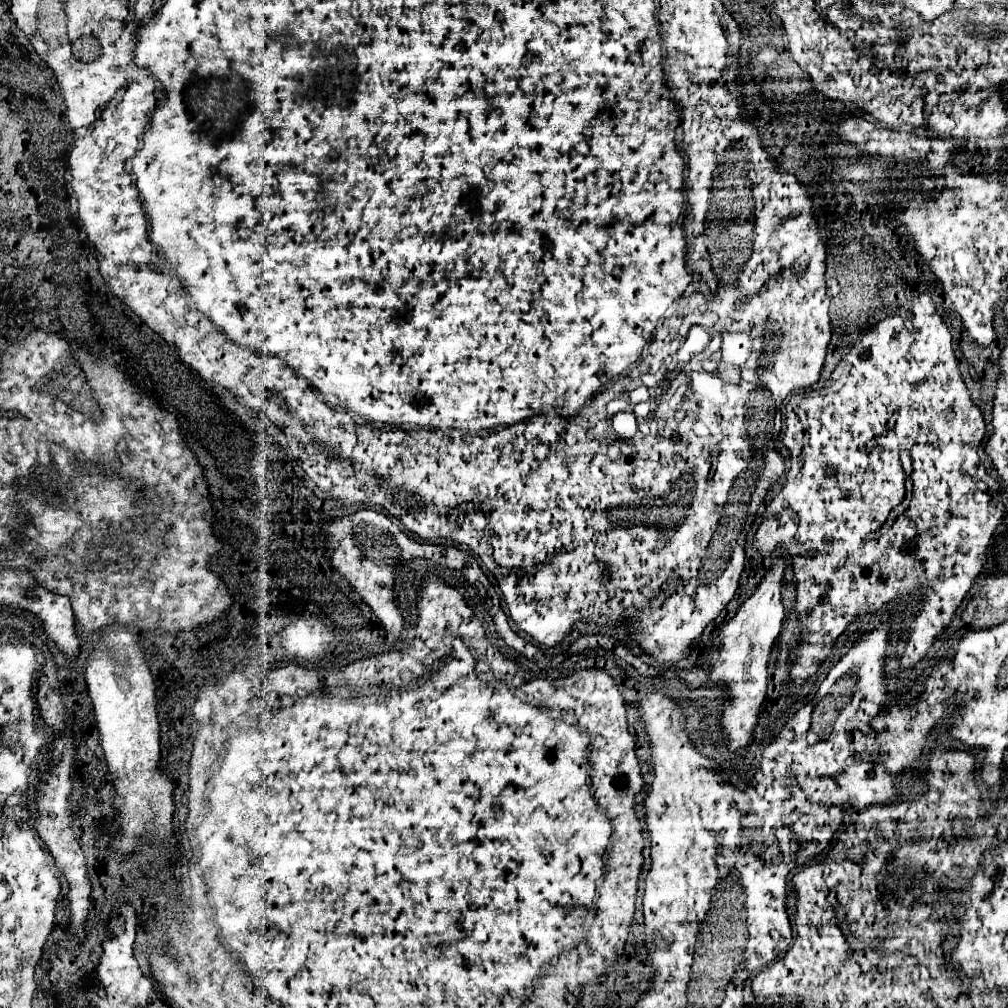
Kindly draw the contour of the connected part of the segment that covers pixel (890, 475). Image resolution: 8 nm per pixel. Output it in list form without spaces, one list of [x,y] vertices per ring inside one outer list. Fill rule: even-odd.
[[[923,293],[915,301],[897,307],[883,321],[879,321],[875,327],[871,327],[863,335],[863,339],[859,343],[855,343],[855,347],[849,351],[849,355],[845,355],[841,359],[841,363],[837,365],[837,369],[833,371],[829,381],[793,395],[793,417],[787,417],[785,433],[783,433],[783,445],[791,453],[791,469],[787,471],[785,483],[781,483],[779,493],[773,497],[773,501],[767,503],[765,519],[763,519],[761,527],[755,531],[755,537],[753,537],[753,547],[757,547],[763,557],[771,555],[775,549],[781,549],[779,551],[781,555],[797,557],[797,559],[791,559],[793,571],[795,571],[795,583],[797,583],[797,605],[795,605],[795,611],[799,613],[799,621],[801,621],[801,647],[797,649],[795,665],[791,669],[791,679],[797,685],[801,685],[807,677],[815,675],[817,665],[829,657],[833,641],[847,629],[847,625],[857,615],[871,613],[871,611],[879,609],[883,603],[887,603],[887,601],[891,601],[895,597],[903,597],[903,595],[909,595],[909,593],[915,593],[915,591],[919,591],[921,597],[923,597],[923,609],[921,609],[919,617],[915,619],[915,623],[911,625],[909,645],[905,647],[905,653],[901,657],[901,667],[903,669],[913,667],[919,659],[923,659],[923,655],[927,653],[927,649],[933,643],[933,639],[949,625],[951,615],[961,605],[961,601],[967,595],[967,591],[971,589],[973,579],[979,575],[979,571],[981,571],[981,567],[985,563],[985,555],[987,555],[987,547],[989,547],[991,535],[993,535],[995,527],[1001,523],[1001,517],[1003,517],[1003,503],[999,485],[995,481],[989,483],[991,481],[990,475],[978,456],[979,443],[985,437],[985,423],[983,423],[983,415],[981,415],[979,407],[974,405],[973,402],[963,379],[961,379],[961,373],[957,369],[957,359],[953,355],[953,337],[949,337],[949,329],[943,323],[941,315],[935,311],[935,303],[933,303],[929,293]],[[911,433],[919,435],[919,441],[913,447],[911,447],[911,441],[913,441]],[[903,449],[909,449],[909,455],[913,459],[913,473],[911,473],[913,495],[911,495],[911,503],[895,519],[893,527],[889,527],[881,535],[879,529],[887,521],[887,517],[891,513],[891,507],[897,507],[905,499],[905,471],[903,471],[903,465],[901,465],[901,451]]]

